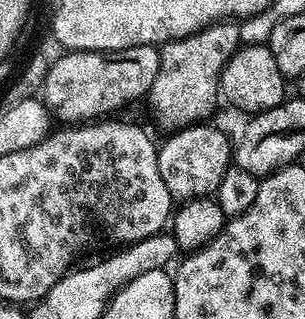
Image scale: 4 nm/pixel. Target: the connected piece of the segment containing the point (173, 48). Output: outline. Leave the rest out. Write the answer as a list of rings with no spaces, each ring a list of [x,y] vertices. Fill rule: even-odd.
[[[233,22],[208,24],[195,34],[160,45],[159,72],[155,74],[155,82],[151,82],[147,97],[154,122],[172,134],[181,128],[208,121],[213,107],[219,104],[223,66],[240,47],[239,27]]]

